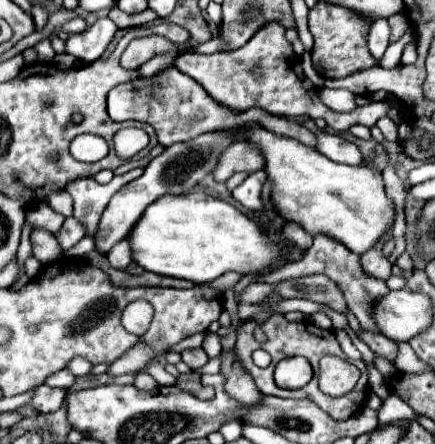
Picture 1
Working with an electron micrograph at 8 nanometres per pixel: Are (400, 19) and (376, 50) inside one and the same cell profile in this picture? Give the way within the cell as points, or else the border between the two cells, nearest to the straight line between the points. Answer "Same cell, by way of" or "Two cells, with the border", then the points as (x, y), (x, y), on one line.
Two cells, with the border (388, 18), (391, 30), (390, 43)

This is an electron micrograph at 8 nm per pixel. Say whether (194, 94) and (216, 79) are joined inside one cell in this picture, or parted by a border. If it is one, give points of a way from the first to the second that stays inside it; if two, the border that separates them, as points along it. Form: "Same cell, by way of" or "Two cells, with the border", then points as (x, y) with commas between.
Two cells, with the border (174, 66), (181, 73), (185, 73), (185, 75), (188, 75), (201, 85), (219, 105), (231, 111), (243, 112), (257, 106), (271, 115), (285, 117)

